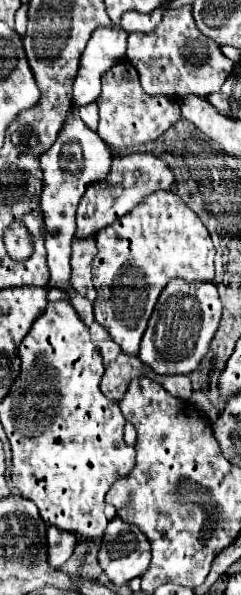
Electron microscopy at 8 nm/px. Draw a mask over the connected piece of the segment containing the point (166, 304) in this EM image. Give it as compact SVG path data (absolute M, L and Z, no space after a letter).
M172 279L158 297L148 321L148 329L140 343L140 361L160 375L188 375L196 371L216 335L220 317L222 303L216 285Z

